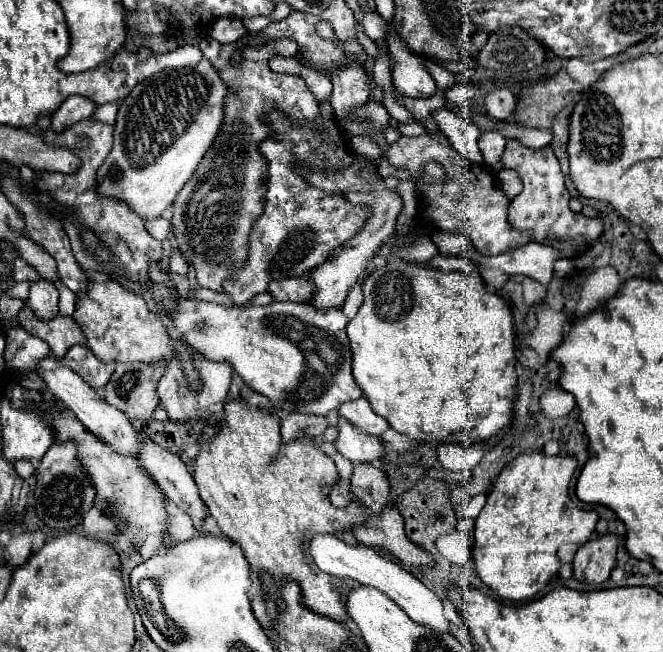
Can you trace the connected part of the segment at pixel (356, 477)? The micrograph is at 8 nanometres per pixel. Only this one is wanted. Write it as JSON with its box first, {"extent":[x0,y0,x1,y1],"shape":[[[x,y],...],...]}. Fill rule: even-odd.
{"extent":[351,465,391,515],"shape":[[[353,465],[351,477],[351,493],[367,507],[373,509],[373,515],[381,515],[381,511],[391,505],[389,481],[387,475],[373,465]]]}

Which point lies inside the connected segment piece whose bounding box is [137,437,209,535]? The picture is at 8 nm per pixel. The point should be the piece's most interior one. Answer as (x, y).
(166, 468)

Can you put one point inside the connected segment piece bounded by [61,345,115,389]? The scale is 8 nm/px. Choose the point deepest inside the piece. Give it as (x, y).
(79, 358)

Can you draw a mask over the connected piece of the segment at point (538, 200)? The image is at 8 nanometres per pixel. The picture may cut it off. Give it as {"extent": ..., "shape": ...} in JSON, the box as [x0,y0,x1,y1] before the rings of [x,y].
{"extent":[503,141,603,257],"shape":[[[509,141],[503,153],[503,167],[515,169],[523,181],[523,191],[509,205],[509,223],[519,231],[531,231],[537,243],[559,243],[563,257],[573,257],[579,251],[591,247],[603,231],[603,221],[589,219],[581,213],[569,209],[569,191],[565,187],[565,177],[561,173],[559,161],[553,155],[551,147],[533,151],[517,141]]]}

